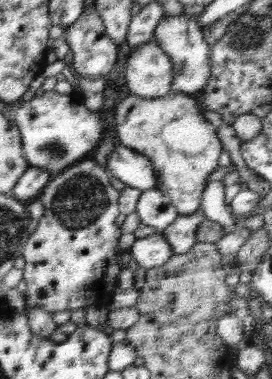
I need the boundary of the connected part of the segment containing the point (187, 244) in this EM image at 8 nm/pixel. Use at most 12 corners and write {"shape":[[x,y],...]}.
{"shape":[[201,208],[179,216],[166,236],[176,254],[196,244],[196,229],[205,218]]}

